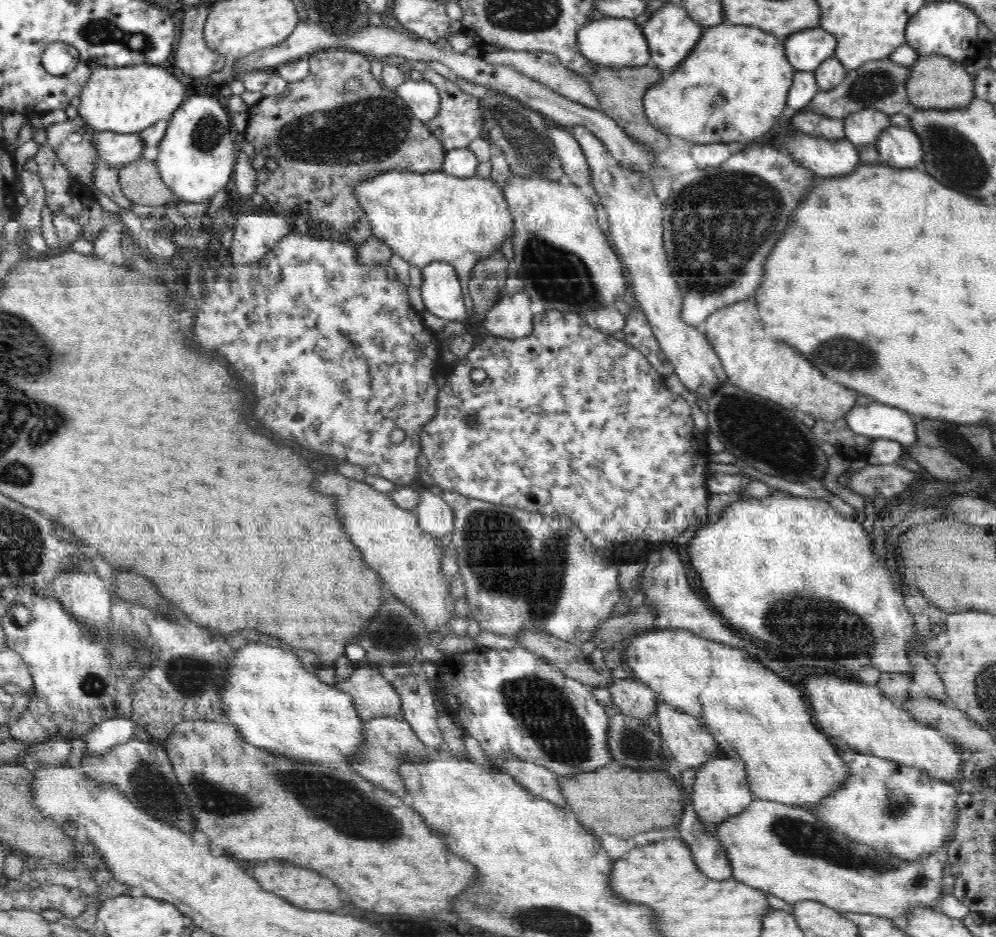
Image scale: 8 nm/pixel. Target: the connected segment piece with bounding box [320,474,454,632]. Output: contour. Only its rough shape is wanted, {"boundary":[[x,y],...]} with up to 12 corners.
{"boundary":[[324,474],[384,591],[425,632],[450,622],[444,548],[364,480]]}

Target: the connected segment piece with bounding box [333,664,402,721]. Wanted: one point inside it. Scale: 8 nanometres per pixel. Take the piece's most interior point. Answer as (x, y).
(374, 697)

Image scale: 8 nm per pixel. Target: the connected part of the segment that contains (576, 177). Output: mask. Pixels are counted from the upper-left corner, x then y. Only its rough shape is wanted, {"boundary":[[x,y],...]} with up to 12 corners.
{"boundary":[[548,122],[548,137],[572,185],[591,184],[580,144]]}

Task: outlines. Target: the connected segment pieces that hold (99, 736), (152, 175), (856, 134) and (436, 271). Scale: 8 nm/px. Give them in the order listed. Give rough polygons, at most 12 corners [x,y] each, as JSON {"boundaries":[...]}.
{"boundaries":[[[109,718],[82,736],[98,756],[135,737],[131,718]],[[143,156],[119,168],[124,196],[168,206],[174,194],[155,161]],[[870,108],[842,121],[846,139],[875,145],[890,126],[888,115]],[[455,267],[421,268],[425,309],[449,321],[466,318]]]}

